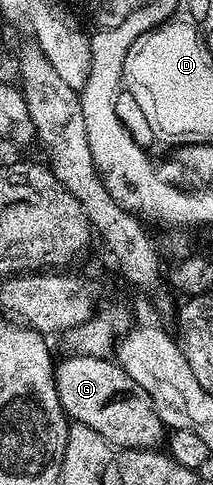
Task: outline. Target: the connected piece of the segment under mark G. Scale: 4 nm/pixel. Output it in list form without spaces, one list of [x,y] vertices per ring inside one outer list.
[[[79,353],[71,359],[64,360],[63,363],[61,360],[54,373],[54,384],[58,387],[58,396],[67,416],[75,423],[83,423],[96,429],[96,433],[103,435],[114,446],[132,451],[144,451],[157,448],[161,439],[163,442],[164,424],[154,408],[153,401],[150,400],[150,395],[140,385],[136,385],[136,381],[128,377],[125,367],[113,358]]]

